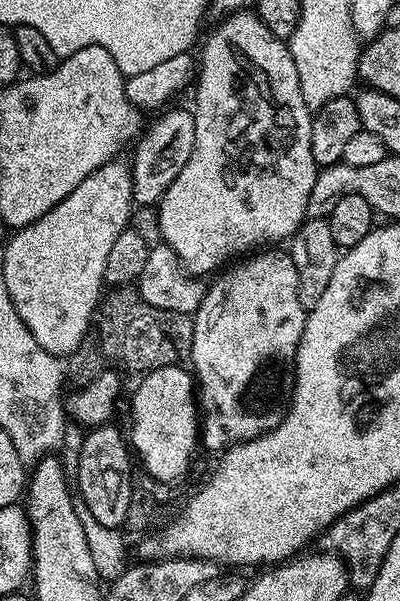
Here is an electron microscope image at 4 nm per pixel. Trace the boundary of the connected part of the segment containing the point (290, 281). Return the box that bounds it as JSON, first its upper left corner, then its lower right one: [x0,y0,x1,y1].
[189,247,307,451]

